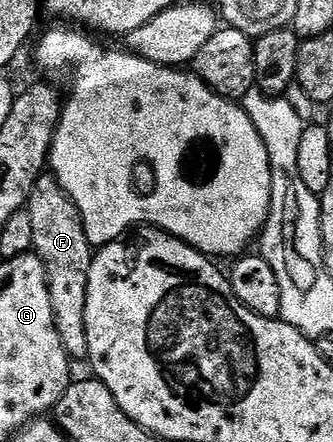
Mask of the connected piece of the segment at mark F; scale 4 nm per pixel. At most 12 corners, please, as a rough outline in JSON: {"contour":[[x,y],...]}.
{"contour":[[53,175],[25,208],[45,267],[57,335],[86,358],[93,247]]}

